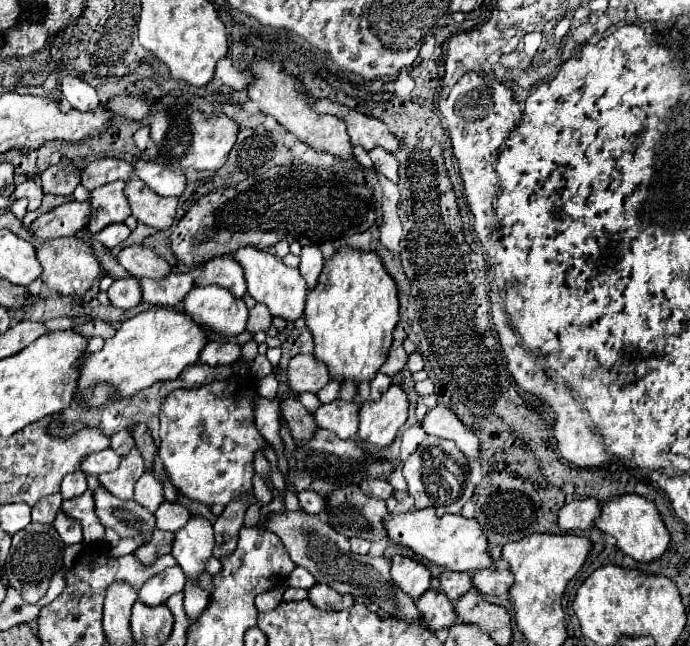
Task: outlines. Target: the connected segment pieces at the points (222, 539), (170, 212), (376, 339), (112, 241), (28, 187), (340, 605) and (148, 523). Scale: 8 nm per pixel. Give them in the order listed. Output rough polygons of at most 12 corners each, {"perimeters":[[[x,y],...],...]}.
{"perimeters":[[[232,501],[214,523],[214,557],[236,549],[246,501]],[[132,177],[126,197],[132,215],[158,231],[170,229],[176,197],[154,193]],[[374,251],[324,259],[304,319],[334,379],[374,377],[400,321]],[[114,223],[100,233],[88,234],[85,230],[76,237],[94,240],[106,249],[114,249],[130,235],[124,223]],[[32,179],[16,185],[14,197],[26,197],[28,211],[40,207],[42,195]],[[316,583],[308,597],[324,611],[342,611],[354,605],[352,595],[340,595]],[[102,485],[94,491],[96,515],[120,537],[152,537],[154,515],[122,501]]]}

